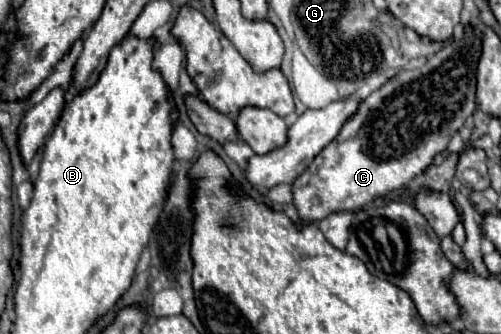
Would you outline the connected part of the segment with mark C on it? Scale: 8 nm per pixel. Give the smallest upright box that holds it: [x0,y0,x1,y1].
[291,26,483,224]

